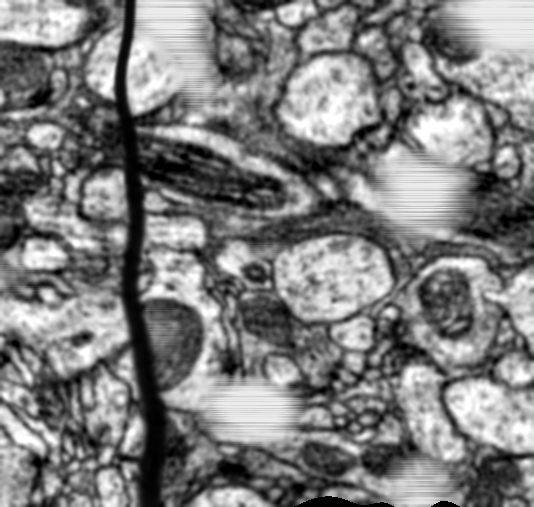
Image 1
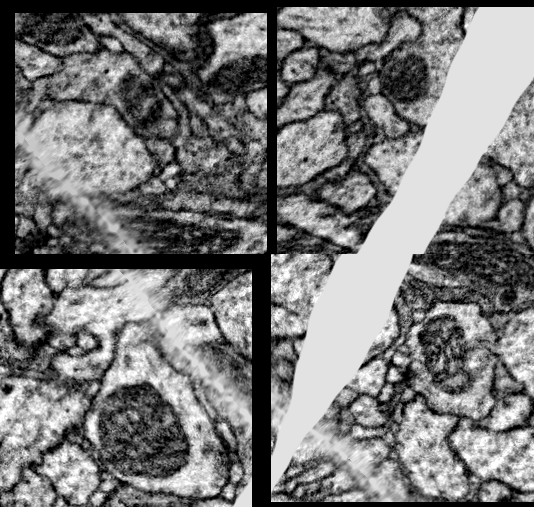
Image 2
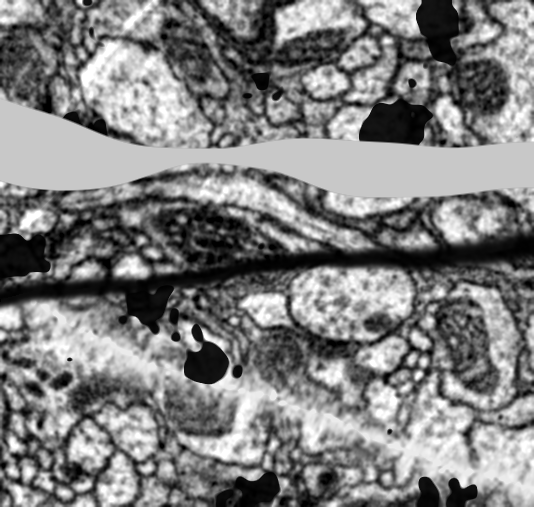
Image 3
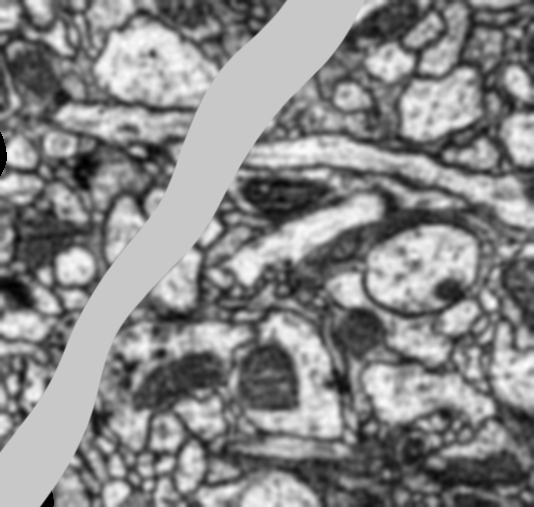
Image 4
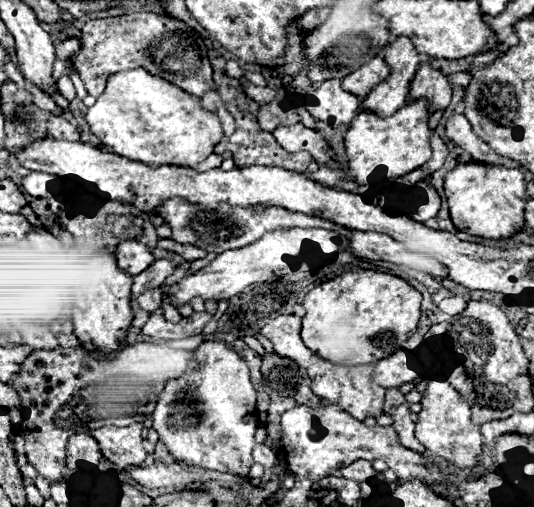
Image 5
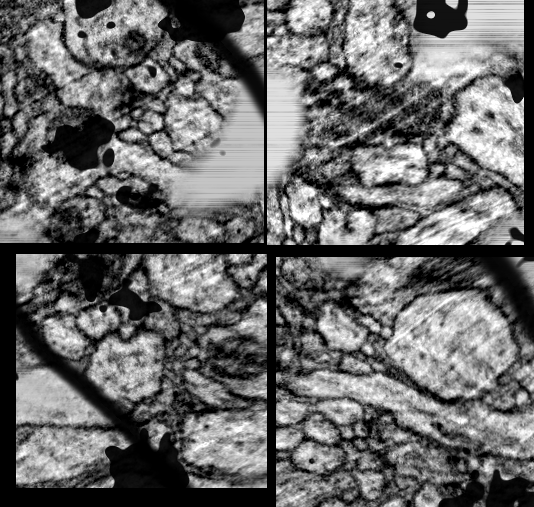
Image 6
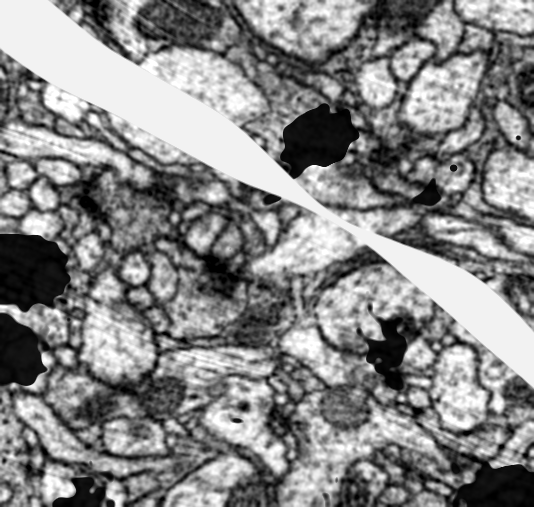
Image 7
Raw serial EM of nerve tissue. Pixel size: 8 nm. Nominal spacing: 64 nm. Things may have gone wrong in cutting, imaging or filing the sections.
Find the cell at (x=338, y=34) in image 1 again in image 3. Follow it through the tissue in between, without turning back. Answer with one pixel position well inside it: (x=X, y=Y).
(x=370, y=85)

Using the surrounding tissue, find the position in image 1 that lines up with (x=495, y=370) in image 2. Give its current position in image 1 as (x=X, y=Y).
(x=501, y=321)

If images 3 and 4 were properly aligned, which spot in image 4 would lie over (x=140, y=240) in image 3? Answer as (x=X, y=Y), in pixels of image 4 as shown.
(x=166, y=170)

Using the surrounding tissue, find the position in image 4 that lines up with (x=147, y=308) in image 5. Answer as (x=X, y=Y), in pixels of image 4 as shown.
(x=219, y=281)

